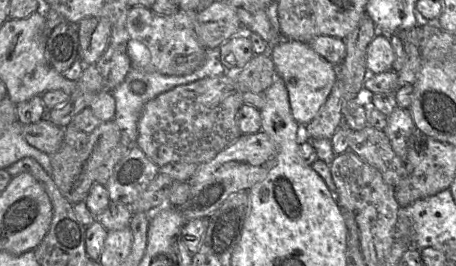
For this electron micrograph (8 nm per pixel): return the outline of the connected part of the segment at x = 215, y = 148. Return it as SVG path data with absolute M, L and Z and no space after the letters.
M231 72L165 91L144 105L136 145L159 167L171 162L208 162L242 135L236 116L244 104L243 92Z

